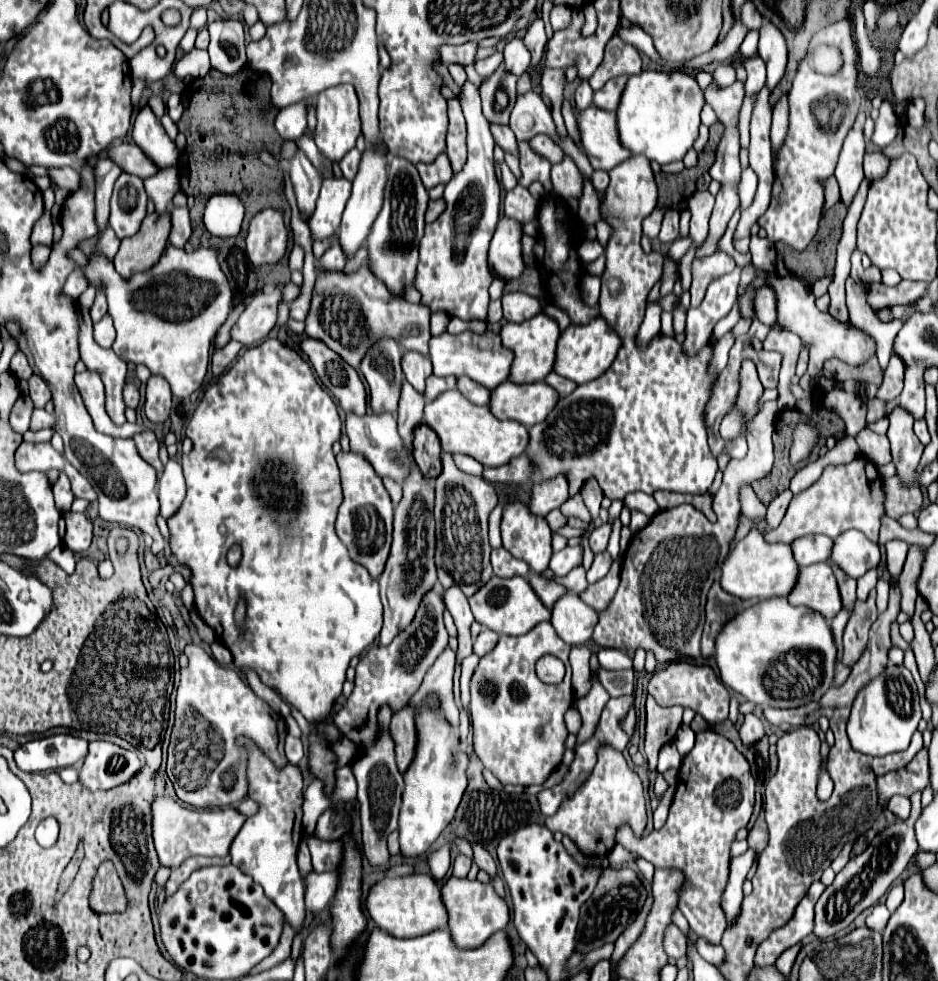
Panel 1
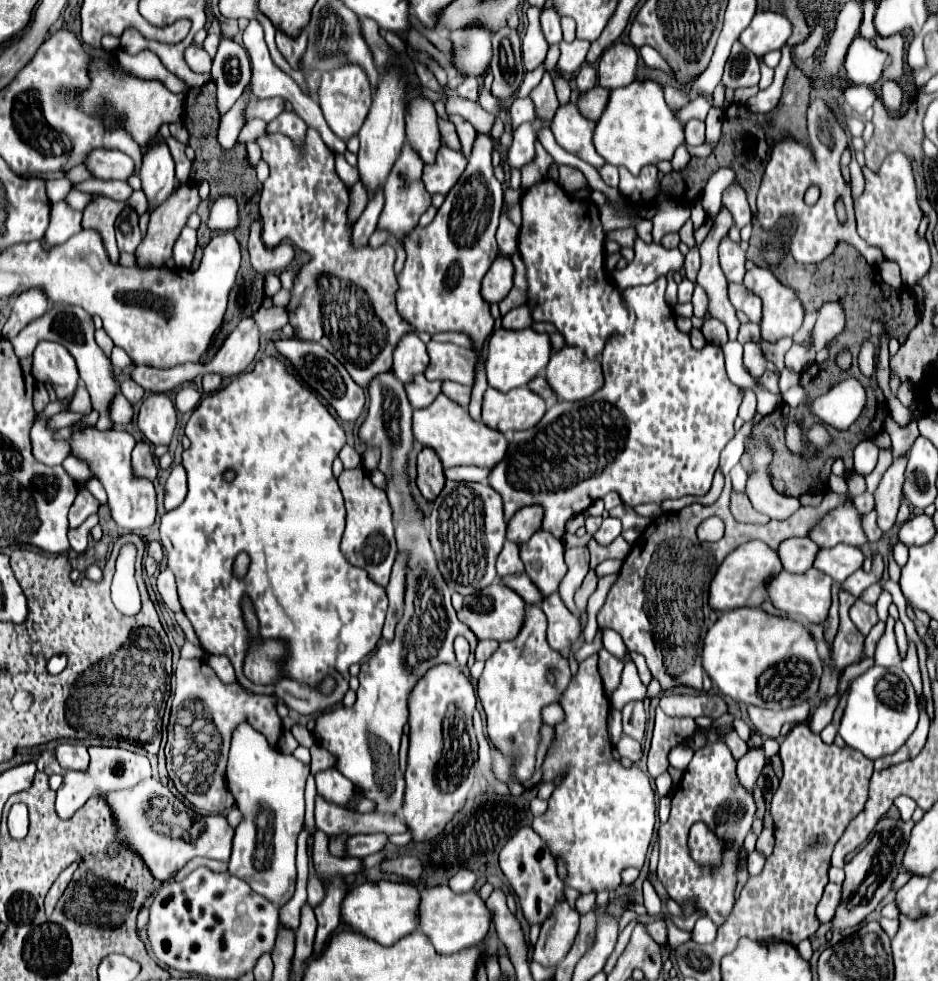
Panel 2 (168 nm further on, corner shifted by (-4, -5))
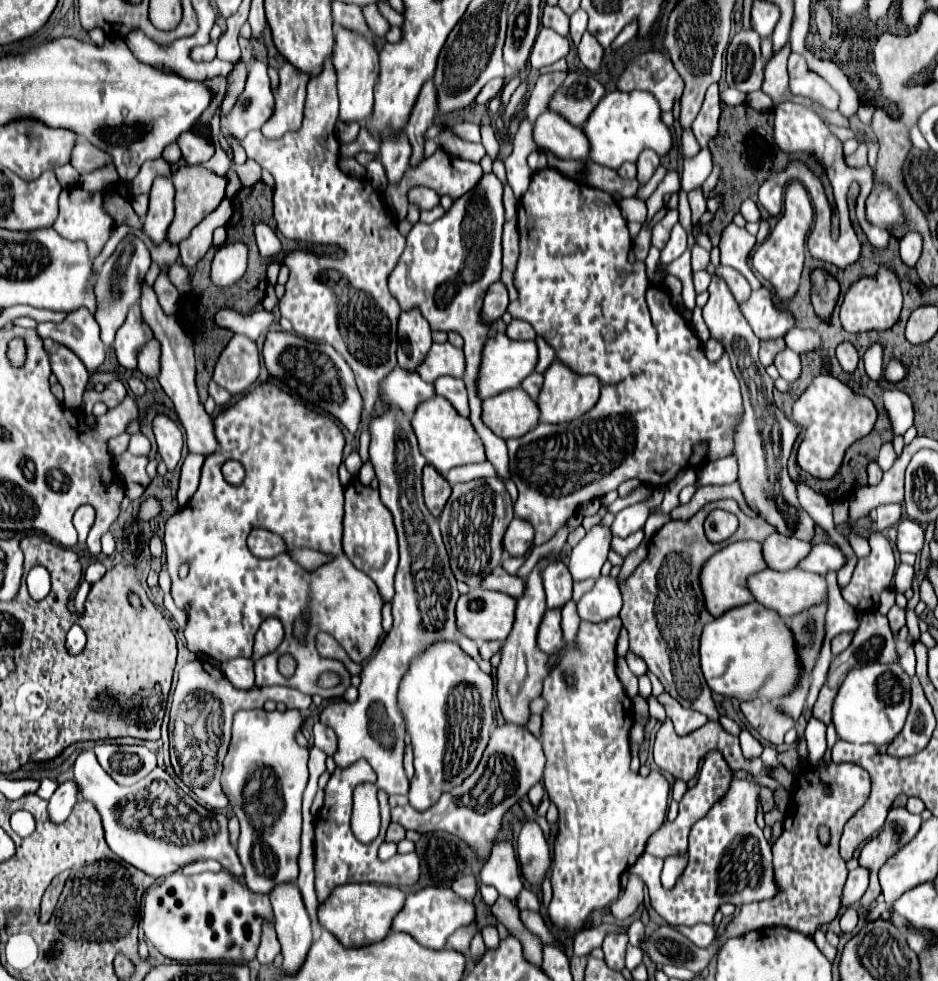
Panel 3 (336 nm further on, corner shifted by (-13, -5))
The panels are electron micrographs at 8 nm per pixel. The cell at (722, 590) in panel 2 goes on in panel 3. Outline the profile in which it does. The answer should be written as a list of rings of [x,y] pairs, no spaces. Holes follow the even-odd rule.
[[[734,542],[734,544],[728,544],[724,550],[720,550],[720,554],[714,554],[708,560],[708,566],[704,566],[704,574],[700,574],[700,584],[704,590],[708,612],[714,618],[718,618],[736,606],[744,606],[744,604],[752,602],[754,596],[752,596],[746,580],[748,580],[748,576],[762,572],[766,568],[768,568],[768,564],[762,556],[760,542]]]

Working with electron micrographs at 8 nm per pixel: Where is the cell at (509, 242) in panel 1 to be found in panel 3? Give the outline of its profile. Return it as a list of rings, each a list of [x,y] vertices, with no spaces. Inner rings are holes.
[[[498,280],[488,288],[488,294],[484,298],[484,320],[490,324],[490,322],[502,318],[506,308],[508,308],[508,290],[506,290],[504,282]]]

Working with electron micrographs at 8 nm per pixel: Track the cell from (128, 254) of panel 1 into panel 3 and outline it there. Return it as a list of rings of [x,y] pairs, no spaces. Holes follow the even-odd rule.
[[[180,166],[176,170],[176,174],[172,176],[174,186],[176,186],[176,214],[174,220],[168,228],[168,236],[166,240],[170,244],[180,244],[182,240],[186,240],[192,232],[192,228],[202,222],[210,212],[214,212],[218,208],[218,204],[224,198],[224,186],[226,186],[226,178],[224,176],[216,176],[214,172],[202,168],[202,166]]]

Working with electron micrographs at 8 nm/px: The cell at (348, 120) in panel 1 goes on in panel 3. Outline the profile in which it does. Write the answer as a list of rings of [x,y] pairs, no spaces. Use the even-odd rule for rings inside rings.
[[[338,30],[334,48],[334,68],[338,74],[338,96],[340,96],[340,120],[342,122],[364,122],[372,114],[372,90],[378,78],[378,50],[374,44],[350,30]]]

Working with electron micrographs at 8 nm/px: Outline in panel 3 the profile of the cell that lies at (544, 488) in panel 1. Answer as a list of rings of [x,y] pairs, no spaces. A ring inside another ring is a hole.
[[[514,518],[504,534],[504,550],[510,556],[524,556],[532,548],[534,530],[526,520]]]

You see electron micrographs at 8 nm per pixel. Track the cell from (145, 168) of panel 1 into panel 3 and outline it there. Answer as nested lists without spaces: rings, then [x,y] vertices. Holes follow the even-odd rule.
[[[80,140],[76,144],[76,150],[72,150],[72,166],[80,172],[80,174],[86,174],[86,172],[94,172],[94,170],[100,170],[104,168],[106,164],[110,164],[112,158],[108,156],[108,152],[92,146],[90,142],[86,140]]]

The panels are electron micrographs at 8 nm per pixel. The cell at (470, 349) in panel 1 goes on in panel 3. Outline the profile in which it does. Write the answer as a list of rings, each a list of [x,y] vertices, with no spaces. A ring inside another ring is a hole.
[[[450,342],[432,344],[432,348],[428,352],[428,358],[418,368],[424,382],[436,382],[440,376],[462,378],[464,370],[466,370],[464,352],[456,346],[452,346]]]

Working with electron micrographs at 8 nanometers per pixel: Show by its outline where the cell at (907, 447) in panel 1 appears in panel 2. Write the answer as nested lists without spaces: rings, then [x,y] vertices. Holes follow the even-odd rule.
[[[907,456],[895,460],[891,468],[883,474],[877,490],[875,490],[875,512],[877,526],[887,532],[895,524],[895,516],[899,510],[899,502],[903,500],[903,472],[905,472]]]

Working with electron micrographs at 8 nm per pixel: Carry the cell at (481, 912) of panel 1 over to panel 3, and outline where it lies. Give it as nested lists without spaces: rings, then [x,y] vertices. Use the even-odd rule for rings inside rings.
[[[428,886],[416,894],[408,894],[404,902],[404,910],[396,916],[396,922],[392,924],[392,930],[400,930],[406,934],[412,934],[422,946],[432,950],[446,948],[448,938],[464,928],[476,922],[476,906],[472,900],[460,898],[452,888],[440,888],[440,886]]]

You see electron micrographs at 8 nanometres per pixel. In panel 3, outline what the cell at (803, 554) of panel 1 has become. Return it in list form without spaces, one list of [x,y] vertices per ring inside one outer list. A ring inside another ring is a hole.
[[[772,534],[772,538],[766,538],[762,542],[762,550],[768,568],[784,572],[784,570],[798,568],[798,564],[810,554],[812,542],[804,542],[782,534]]]

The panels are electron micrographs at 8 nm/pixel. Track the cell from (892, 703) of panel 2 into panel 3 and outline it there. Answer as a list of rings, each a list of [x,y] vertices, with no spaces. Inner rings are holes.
[[[898,662],[854,668],[838,690],[832,722],[840,740],[854,744],[886,746],[902,732],[910,710],[910,676]]]

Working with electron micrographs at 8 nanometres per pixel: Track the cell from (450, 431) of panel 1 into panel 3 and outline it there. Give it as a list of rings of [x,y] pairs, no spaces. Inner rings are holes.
[[[440,396],[430,398],[430,402],[422,402],[414,416],[412,416],[412,428],[418,438],[420,452],[424,454],[426,462],[432,464],[440,474],[446,474],[448,470],[464,464],[474,464],[474,462],[486,462],[486,448],[476,434],[470,418],[460,416],[456,408]]]

